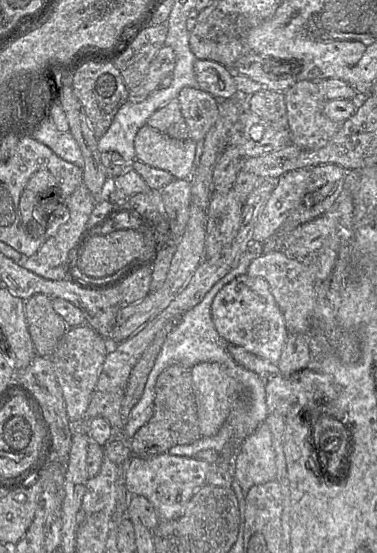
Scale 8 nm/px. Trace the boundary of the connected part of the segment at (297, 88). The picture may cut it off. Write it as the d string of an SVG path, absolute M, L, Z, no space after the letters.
M299 80L284 91L287 119L291 142L303 149L318 149L337 133L340 124L332 121L324 113L326 97L321 92L320 81Z

